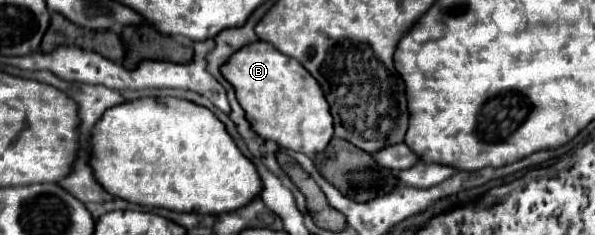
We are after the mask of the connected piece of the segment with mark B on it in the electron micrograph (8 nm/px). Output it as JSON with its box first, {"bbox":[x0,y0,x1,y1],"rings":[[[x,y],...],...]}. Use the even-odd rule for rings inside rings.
{"bbox":[220,41,334,157],"rings":[[[254,41],[230,55],[220,71],[224,79],[234,85],[238,103],[260,137],[310,157],[326,149],[334,135],[330,107],[316,79],[296,59],[278,53],[278,49],[266,41]]]}

